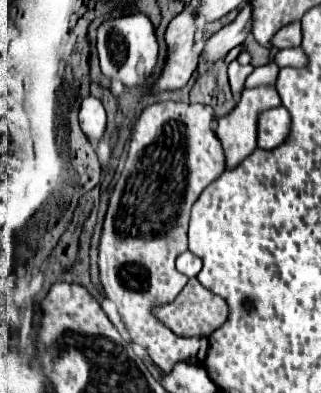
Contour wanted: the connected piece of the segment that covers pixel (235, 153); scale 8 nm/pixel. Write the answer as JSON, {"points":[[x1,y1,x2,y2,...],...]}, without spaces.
{"points":[[255,87,255,89,245,89,241,95,241,101,237,103,237,107,219,119,219,127,217,127,217,137,223,143,225,155,227,155,227,169,233,169,235,165,239,165,251,151,257,149,257,123,259,123,259,113,279,107,281,105,281,97,277,93,275,87]]}

